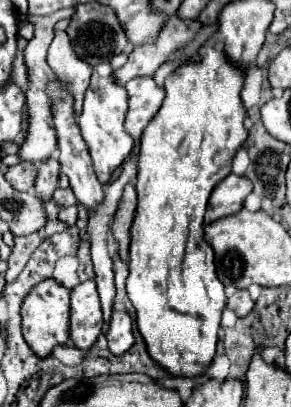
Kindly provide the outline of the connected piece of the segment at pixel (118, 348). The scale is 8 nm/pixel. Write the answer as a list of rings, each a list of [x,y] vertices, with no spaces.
[[[116,311],[112,313],[110,321],[110,331],[106,333],[108,339],[108,349],[114,355],[126,353],[134,345],[134,335],[132,335],[132,317],[128,311]]]

